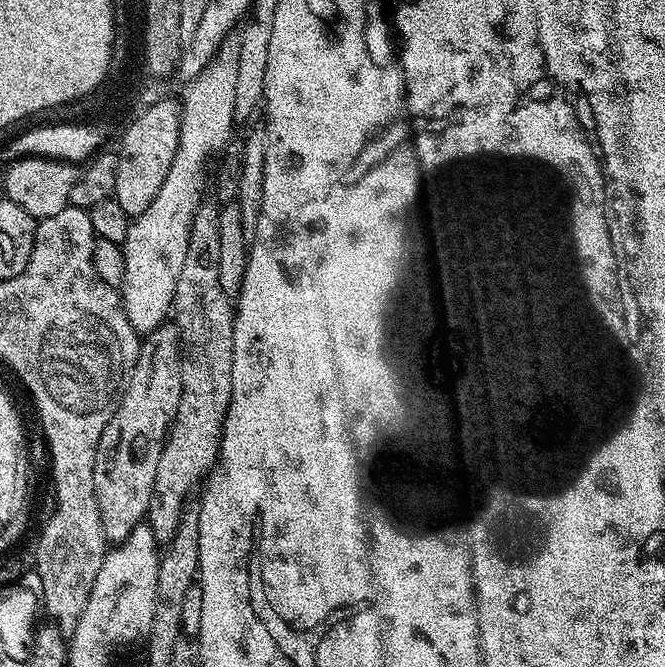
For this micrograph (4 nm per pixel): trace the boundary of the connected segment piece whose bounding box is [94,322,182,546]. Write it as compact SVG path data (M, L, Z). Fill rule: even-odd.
M175 323L160 324L143 337L132 377L118 410L102 430L94 462L94 494L102 518L104 538L109 545L123 543L136 525L148 515L158 458L168 438L170 418L182 398L180 331Z

